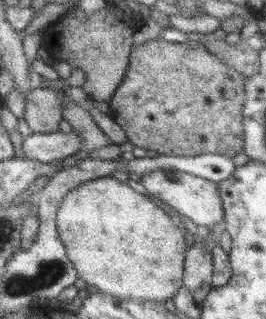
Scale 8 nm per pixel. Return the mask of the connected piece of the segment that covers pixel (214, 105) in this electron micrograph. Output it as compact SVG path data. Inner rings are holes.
M155 39L133 44L126 78L116 89L109 105L114 122L122 127L134 146L167 156L216 153L233 158L244 151L244 81L244 74L234 71L200 42L173 43Z

